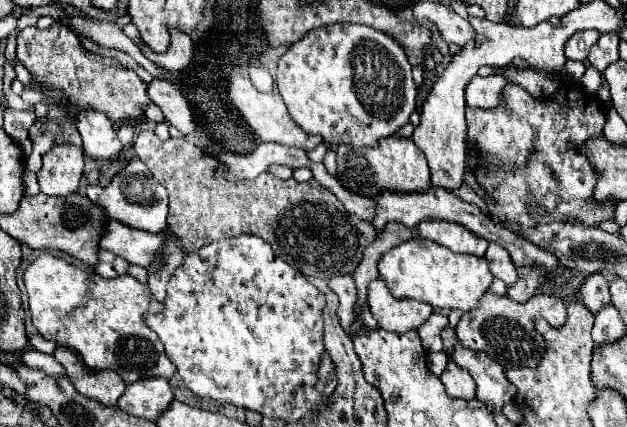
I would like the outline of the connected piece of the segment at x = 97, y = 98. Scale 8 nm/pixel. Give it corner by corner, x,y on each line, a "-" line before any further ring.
53,23
49,29
39,29
39,27
25,27
19,35
17,35
17,59
25,65
25,69
33,75
35,81
39,81
45,87
57,87
63,89
69,95
69,115
75,119
75,113
79,113
79,109
91,109
95,107
97,111
103,111
105,115
111,117
111,121
125,121
125,119
139,119
143,117
141,107
145,103
151,103
151,99
145,93
145,83
135,75
135,71
123,67
121,63
117,63
111,57
103,57
97,53
91,53
87,49
83,49
83,45
79,43
77,35
69,29
69,25
65,23

